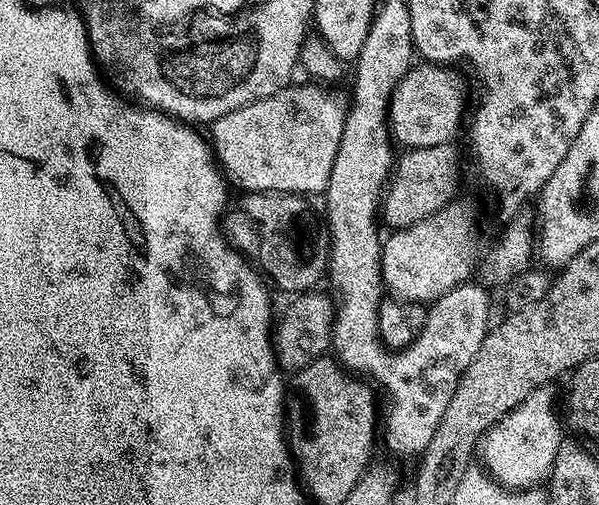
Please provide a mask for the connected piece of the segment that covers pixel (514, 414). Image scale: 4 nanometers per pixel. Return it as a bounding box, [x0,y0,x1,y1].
[477,387,565,489]

